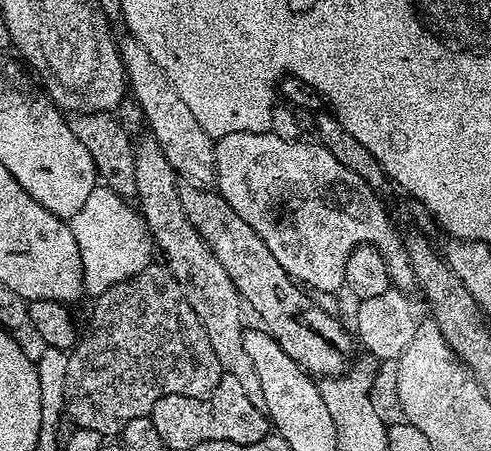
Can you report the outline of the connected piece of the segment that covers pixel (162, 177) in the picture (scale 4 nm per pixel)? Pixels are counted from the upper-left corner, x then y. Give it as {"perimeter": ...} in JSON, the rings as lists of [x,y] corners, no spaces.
{"perimeter":[[[144,135],[140,141],[134,142],[133,148],[135,151],[134,196],[139,197],[137,209],[143,215],[143,222],[151,230],[154,248],[158,252],[159,249],[163,252],[162,260],[180,284],[180,289],[190,307],[196,312],[197,319],[201,321],[201,326],[209,337],[210,346],[219,358],[224,374],[237,379],[245,395],[249,395],[253,407],[266,412],[265,395],[261,395],[261,383],[257,380],[257,371],[253,368],[253,362],[249,360],[249,354],[245,351],[243,342],[245,309],[235,284],[232,283],[225,267],[217,263],[217,255],[213,255],[213,251],[209,251],[201,235],[197,235],[193,223],[189,223],[189,215],[185,215],[185,207],[181,207],[179,194],[181,185],[177,180],[177,174],[165,159],[154,137]]]}

